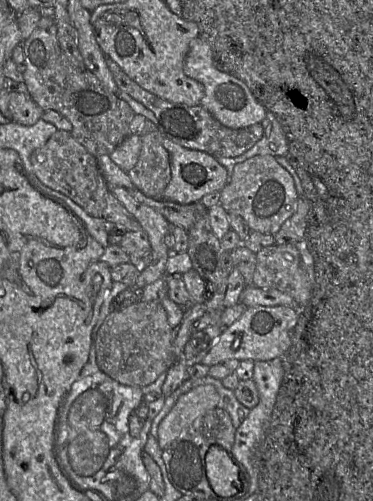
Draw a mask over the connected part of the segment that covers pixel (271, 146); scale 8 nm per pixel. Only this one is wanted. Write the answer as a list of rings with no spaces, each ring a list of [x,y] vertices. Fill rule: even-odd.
[[[268,112],[262,121],[263,137],[248,151],[238,157],[217,157],[217,161],[227,170],[227,182],[232,177],[236,164],[256,155],[286,156],[289,150],[287,136],[276,116]]]

